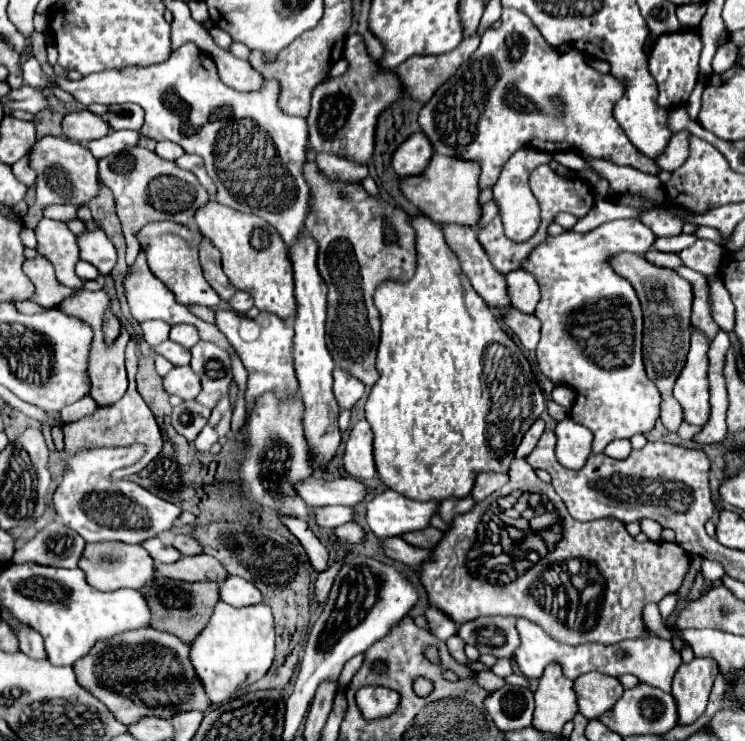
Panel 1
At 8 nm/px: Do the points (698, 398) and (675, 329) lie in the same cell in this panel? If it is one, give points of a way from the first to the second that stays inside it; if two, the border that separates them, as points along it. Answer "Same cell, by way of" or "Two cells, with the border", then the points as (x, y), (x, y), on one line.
Two cells, with the border (683, 421), (683, 408), (673, 395), (673, 387), (680, 372), (684, 369), (691, 346), (692, 330)

